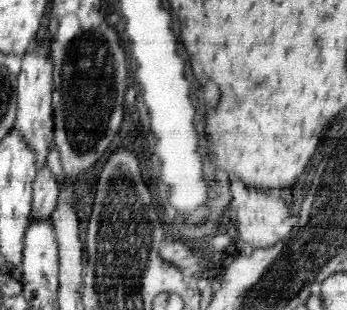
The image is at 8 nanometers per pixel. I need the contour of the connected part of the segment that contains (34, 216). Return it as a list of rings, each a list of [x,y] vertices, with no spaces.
[[[43,166],[36,173],[32,183],[32,205],[29,215],[30,222],[33,220],[51,220],[52,211],[57,205],[59,186],[53,171],[49,166]]]

